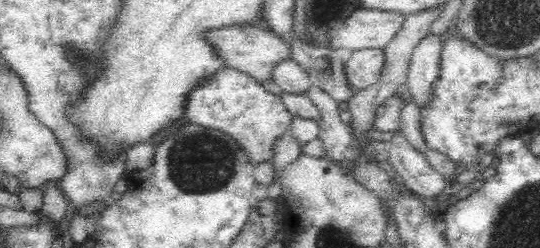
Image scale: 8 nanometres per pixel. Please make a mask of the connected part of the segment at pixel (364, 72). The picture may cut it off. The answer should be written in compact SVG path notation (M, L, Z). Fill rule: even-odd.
M365 47L352 50L346 62L347 77L359 90L377 83L382 74L386 60L383 47Z

